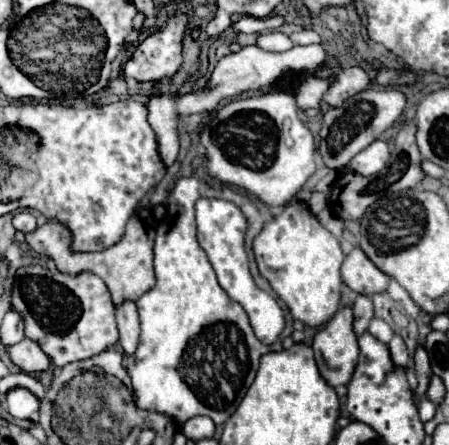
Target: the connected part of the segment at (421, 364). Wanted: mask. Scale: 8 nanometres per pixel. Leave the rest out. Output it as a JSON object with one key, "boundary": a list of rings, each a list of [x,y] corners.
{"boundary":[[[417,348],[415,352],[415,370],[417,370],[417,378],[419,378],[419,384],[417,388],[413,390],[415,394],[415,400],[419,400],[421,396],[425,396],[425,388],[429,386],[429,380],[431,380],[431,368],[429,368],[429,356],[425,352],[425,348]]]}

